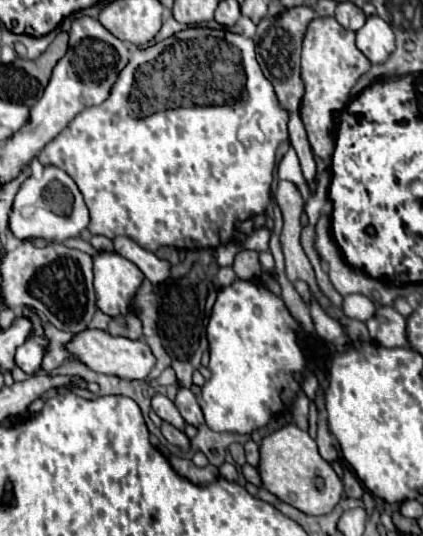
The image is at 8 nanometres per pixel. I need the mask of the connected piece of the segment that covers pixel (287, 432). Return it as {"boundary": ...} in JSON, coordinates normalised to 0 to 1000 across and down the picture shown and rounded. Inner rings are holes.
{"boundary":[[[671,793],[619,819],[615,830],[615,890],[624,912],[657,924],[671,938],[728,961],[771,961],[809,927],[809,901],[794,879],[752,849],[747,823],[700,793]]]}

